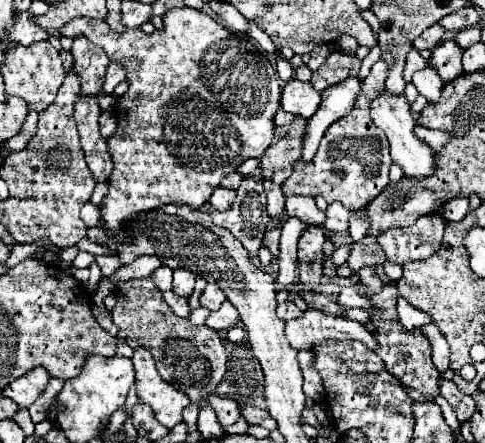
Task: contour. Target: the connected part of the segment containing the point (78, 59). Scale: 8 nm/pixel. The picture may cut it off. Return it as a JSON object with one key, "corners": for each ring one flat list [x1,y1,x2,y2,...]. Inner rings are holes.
{"corners":[[74,38,70,54,74,56,72,70,80,78,80,94,96,96,104,84,104,74,110,64,108,56,86,38]]}

